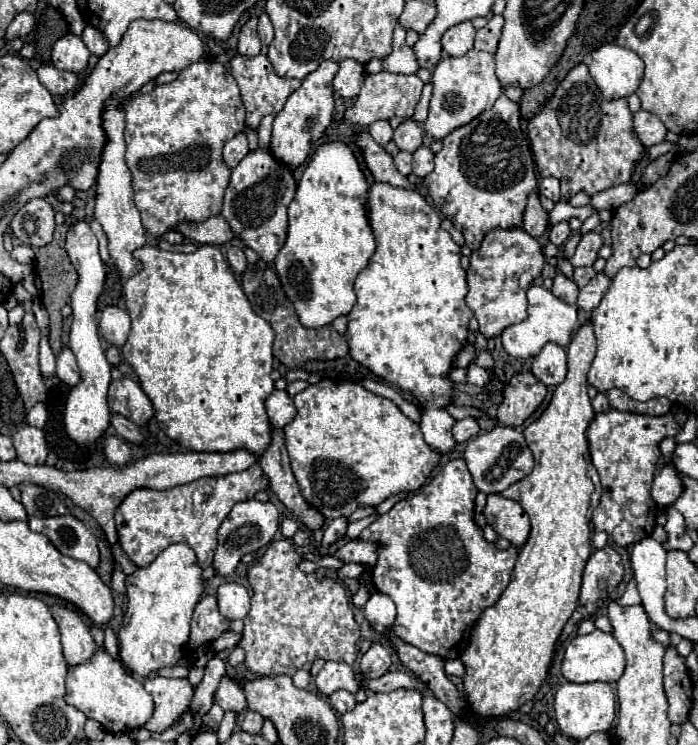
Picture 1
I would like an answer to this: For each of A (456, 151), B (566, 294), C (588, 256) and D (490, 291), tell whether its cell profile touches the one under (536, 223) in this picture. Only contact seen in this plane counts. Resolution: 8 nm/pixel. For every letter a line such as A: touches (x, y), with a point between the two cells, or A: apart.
A: touches (525, 206)
B: apart
C: apart
D: touches (528, 233)

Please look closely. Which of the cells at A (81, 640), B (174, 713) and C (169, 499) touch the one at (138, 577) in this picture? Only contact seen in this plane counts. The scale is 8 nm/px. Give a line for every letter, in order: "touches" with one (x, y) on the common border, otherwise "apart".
A: apart
B: touches (149, 676)
C: touches (173, 544)

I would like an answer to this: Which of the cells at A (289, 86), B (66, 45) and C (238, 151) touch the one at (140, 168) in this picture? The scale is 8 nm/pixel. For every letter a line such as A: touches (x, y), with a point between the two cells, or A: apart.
A: touches (240, 96)
B: apart
C: touches (222, 149)

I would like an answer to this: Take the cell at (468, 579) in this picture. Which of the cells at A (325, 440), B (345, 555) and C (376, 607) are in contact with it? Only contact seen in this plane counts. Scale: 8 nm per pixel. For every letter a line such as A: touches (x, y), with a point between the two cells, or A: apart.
A: touches (427, 480)
B: touches (375, 548)
C: touches (394, 604)

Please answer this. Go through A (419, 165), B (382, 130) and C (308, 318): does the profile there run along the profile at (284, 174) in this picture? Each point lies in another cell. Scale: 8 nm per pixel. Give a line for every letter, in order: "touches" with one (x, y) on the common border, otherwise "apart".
A: apart
B: apart
C: touches (287, 225)

